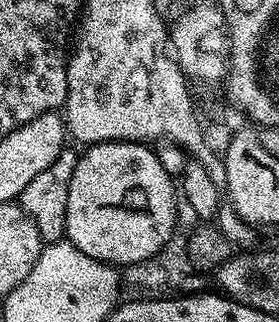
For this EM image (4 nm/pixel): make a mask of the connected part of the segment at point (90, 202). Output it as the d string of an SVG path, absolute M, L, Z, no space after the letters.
M102 142L98 145L91 145L89 149L79 157L76 168L72 172L72 180L68 184L68 212L66 213L66 238L80 252L92 256L101 262L109 262L115 268L125 268L134 265L136 262L146 262L153 254L159 254L166 243L174 237L178 222L178 202L174 199L174 190L176 194L175 179L168 172L164 172L164 164L160 164L157 153L149 145L140 142Z

